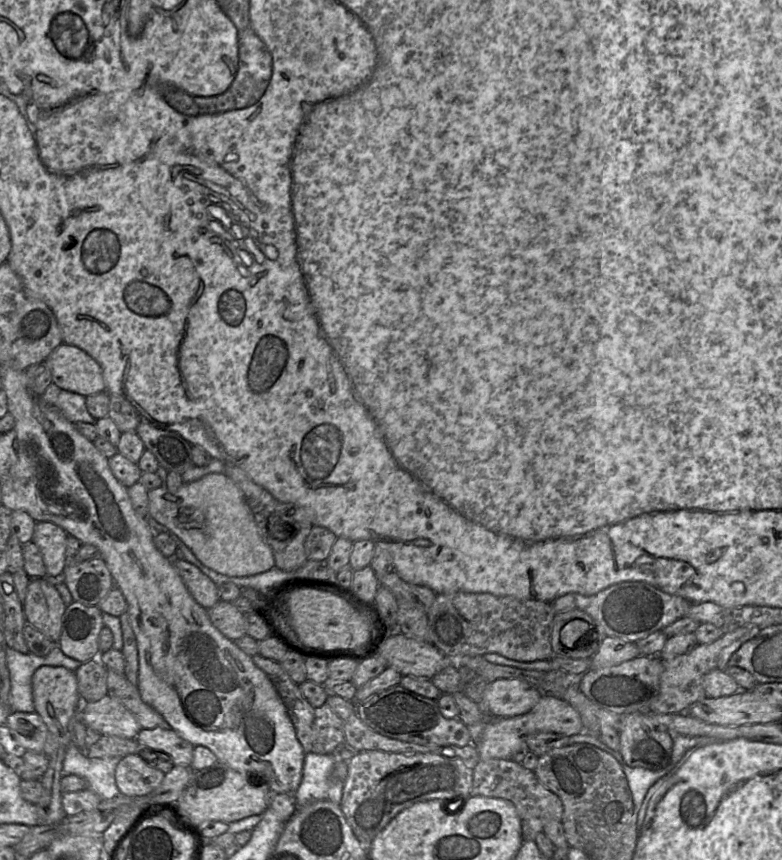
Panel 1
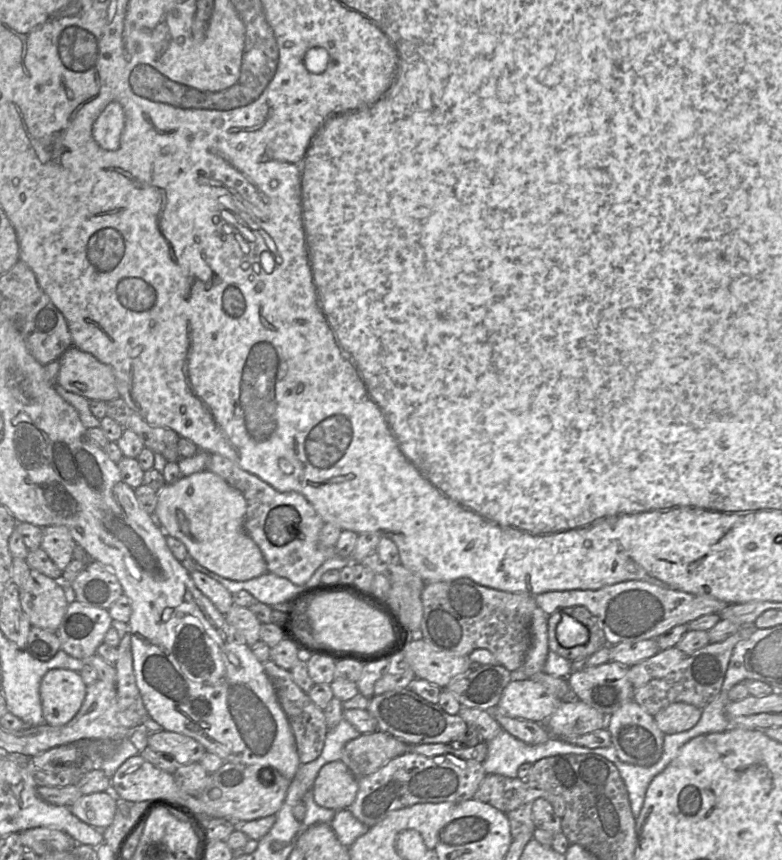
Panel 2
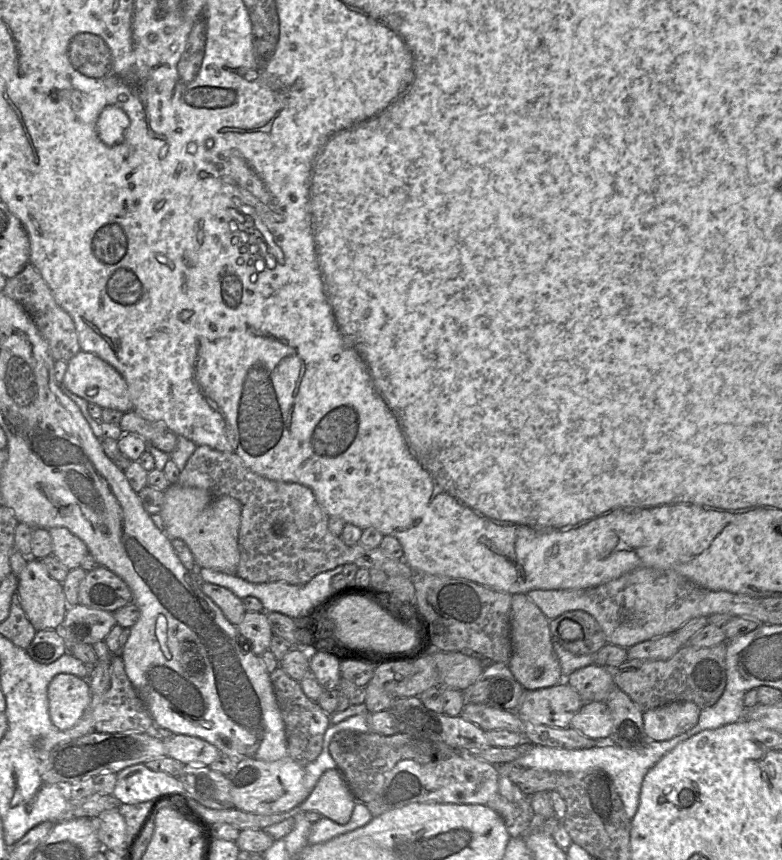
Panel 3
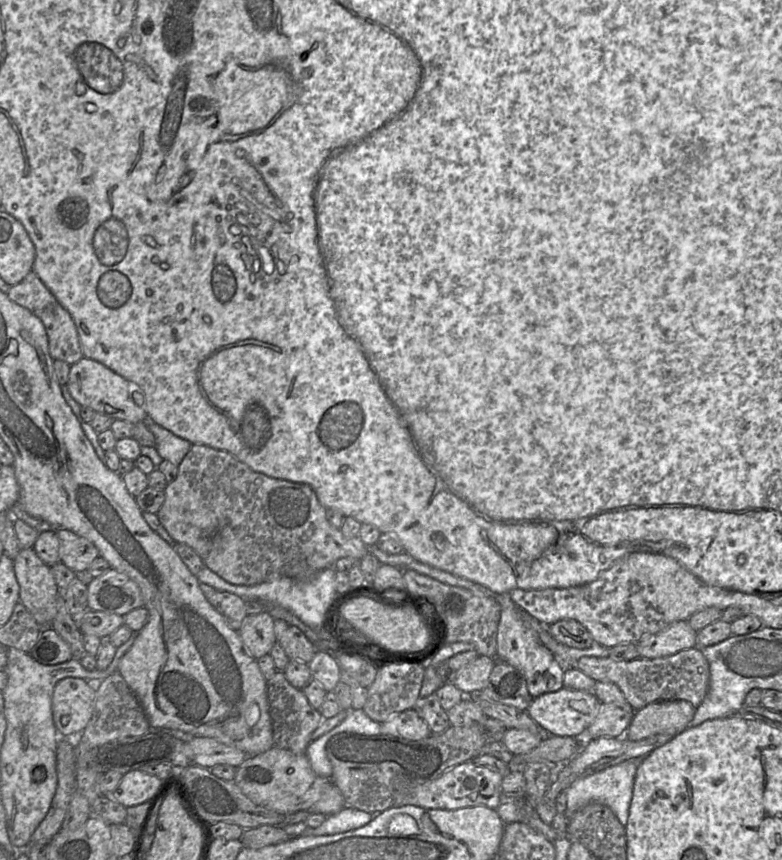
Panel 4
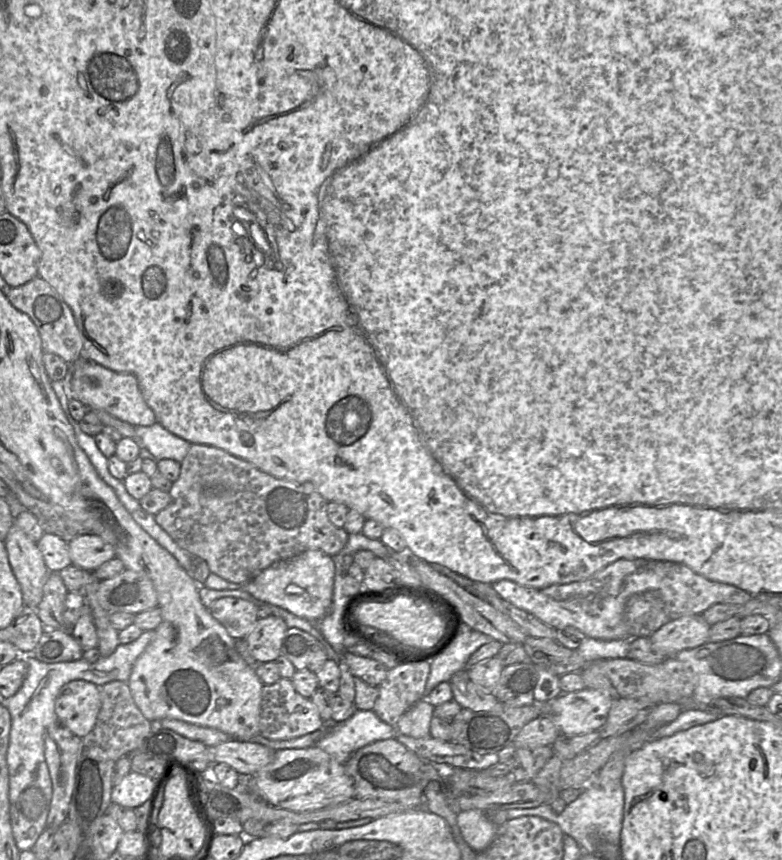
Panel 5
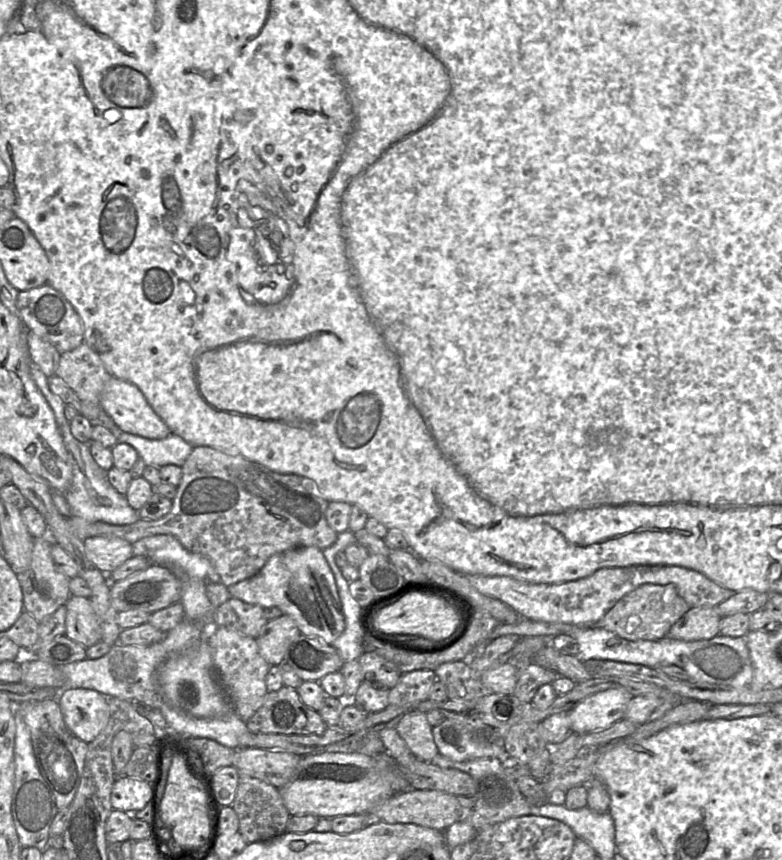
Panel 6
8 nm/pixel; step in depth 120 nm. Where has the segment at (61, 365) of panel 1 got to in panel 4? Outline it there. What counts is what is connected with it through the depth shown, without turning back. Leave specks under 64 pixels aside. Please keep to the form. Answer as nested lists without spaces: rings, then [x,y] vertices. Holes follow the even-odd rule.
[[[83,357],[78,362],[71,365],[66,385],[70,395],[75,401],[77,401],[81,406],[90,407],[95,412],[109,415],[115,420],[124,420],[132,422],[133,424],[143,422],[147,419],[145,409],[138,406],[133,399],[133,393],[138,391],[141,393],[141,395],[143,395],[142,390],[135,383],[126,380],[96,360]]]

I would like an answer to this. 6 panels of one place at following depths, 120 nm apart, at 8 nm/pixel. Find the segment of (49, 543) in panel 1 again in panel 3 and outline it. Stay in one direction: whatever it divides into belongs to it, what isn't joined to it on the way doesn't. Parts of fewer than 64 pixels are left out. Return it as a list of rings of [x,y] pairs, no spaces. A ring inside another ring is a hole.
[[[65,527],[50,528],[52,552],[69,571],[80,567],[89,553],[86,544]]]

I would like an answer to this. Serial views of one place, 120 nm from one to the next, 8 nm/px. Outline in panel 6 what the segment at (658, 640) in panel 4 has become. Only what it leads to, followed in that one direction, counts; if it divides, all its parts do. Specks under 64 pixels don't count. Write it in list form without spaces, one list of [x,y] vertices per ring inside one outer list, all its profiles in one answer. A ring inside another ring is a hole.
[[[717,607],[691,608],[671,627],[666,637],[682,641],[711,639],[720,634],[720,621]]]

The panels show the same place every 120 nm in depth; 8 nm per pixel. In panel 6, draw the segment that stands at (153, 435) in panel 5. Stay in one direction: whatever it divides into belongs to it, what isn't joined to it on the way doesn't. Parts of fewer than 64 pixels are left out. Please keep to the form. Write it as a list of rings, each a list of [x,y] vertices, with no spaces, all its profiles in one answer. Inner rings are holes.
[[[118,431],[119,443],[127,443],[135,448],[146,465],[156,468],[173,464],[182,467],[193,450],[193,446],[176,434],[170,434],[163,439],[147,439]]]

